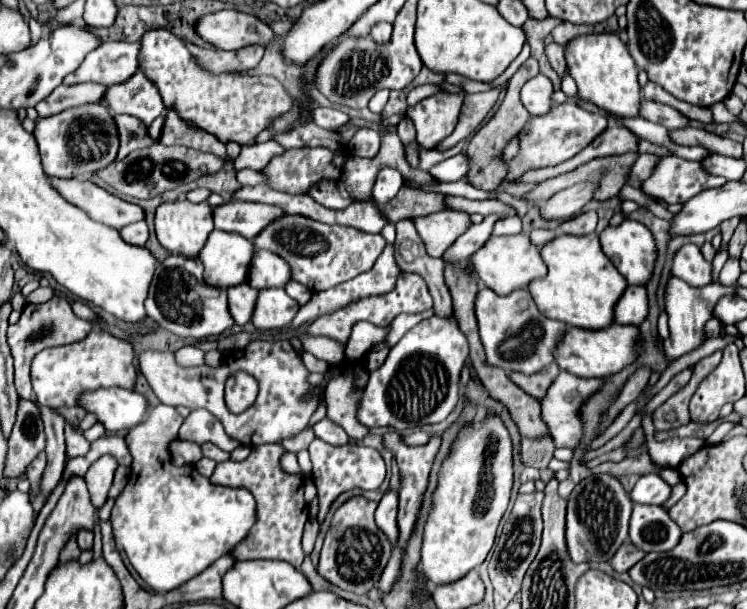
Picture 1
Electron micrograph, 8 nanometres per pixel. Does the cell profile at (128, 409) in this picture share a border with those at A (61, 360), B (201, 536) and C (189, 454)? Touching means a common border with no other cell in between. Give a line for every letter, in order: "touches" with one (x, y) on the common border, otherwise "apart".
A: touches (104, 387)
B: touches (142, 422)
C: apart

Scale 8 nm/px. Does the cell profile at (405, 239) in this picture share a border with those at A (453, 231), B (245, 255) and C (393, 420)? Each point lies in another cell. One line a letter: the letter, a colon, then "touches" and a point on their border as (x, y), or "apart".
A: touches (423, 242)
B: apart
C: touches (443, 316)

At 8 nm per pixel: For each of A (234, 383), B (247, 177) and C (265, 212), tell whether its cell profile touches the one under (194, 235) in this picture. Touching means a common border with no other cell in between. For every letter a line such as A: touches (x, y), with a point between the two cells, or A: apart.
A: apart
B: apart
C: touches (213, 217)

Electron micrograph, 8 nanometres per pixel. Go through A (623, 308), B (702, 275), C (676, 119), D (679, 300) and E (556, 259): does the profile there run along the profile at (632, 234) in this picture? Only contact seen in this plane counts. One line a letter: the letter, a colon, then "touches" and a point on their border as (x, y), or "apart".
A: touches (636, 284)
B: apart
C: apart
D: apart
E: touches (611, 261)

